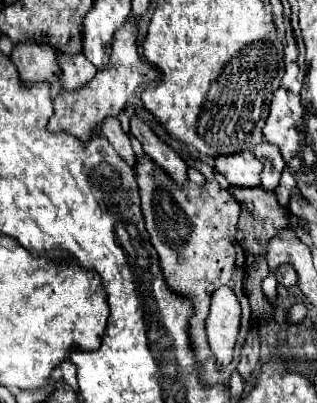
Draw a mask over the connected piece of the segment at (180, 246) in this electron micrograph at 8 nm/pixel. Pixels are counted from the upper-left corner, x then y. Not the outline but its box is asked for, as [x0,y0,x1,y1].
[137,154,249,384]

